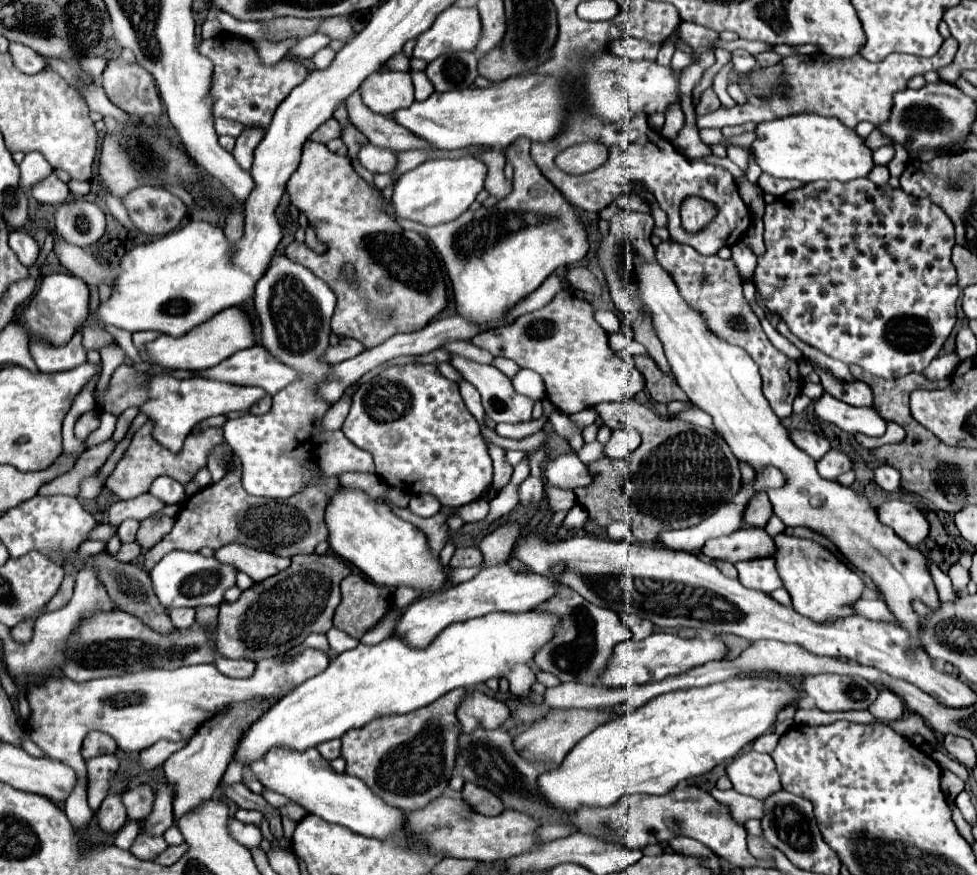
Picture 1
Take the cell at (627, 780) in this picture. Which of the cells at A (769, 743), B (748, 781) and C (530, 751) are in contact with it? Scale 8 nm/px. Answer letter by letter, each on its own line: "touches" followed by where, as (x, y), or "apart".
A: touches (759, 736)
B: touches (735, 756)
C: touches (582, 738)

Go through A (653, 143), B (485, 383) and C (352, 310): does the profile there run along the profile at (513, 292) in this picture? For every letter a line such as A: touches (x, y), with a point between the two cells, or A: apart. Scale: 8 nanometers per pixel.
A: touches (548, 179)
B: apart
C: touches (416, 232)

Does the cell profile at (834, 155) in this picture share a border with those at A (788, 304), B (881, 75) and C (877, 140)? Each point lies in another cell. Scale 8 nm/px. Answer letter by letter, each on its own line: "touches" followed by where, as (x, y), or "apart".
A: touches (835, 179)
B: touches (810, 112)
C: touches (867, 146)

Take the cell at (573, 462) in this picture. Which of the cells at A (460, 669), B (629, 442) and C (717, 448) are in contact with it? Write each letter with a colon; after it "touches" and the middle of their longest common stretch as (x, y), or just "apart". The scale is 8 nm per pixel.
A: apart
B: apart
C: touches (589, 475)

